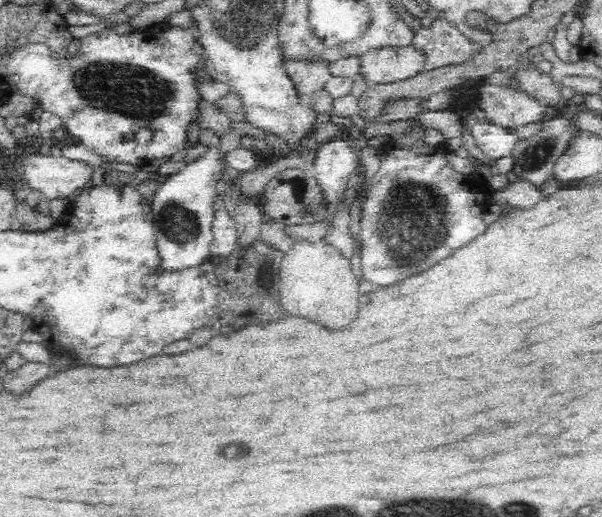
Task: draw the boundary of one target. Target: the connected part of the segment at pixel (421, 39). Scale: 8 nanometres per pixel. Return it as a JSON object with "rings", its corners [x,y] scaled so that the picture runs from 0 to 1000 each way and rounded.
{"rings":[[[724,35],[713,54],[701,52],[688,64],[683,83],[691,85],[711,106],[699,137],[764,122],[787,110],[786,81],[774,75],[774,70],[739,35]]]}

